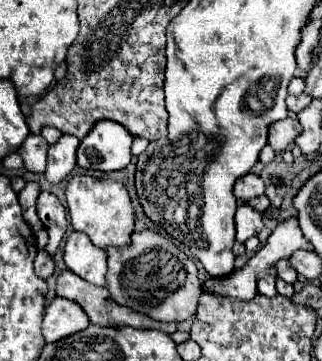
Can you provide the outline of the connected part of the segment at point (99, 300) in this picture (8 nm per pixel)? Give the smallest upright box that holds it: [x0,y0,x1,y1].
[57,270,177,334]

